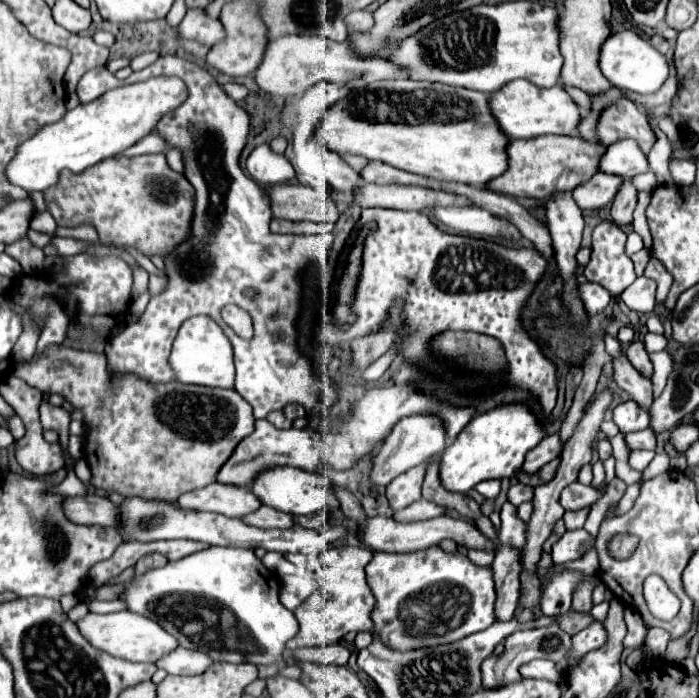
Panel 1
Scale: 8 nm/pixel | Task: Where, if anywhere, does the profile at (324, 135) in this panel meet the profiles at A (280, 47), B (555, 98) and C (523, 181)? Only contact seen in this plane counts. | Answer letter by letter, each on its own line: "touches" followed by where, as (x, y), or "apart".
A: touches (383, 79)
B: touches (496, 119)
C: touches (506, 168)

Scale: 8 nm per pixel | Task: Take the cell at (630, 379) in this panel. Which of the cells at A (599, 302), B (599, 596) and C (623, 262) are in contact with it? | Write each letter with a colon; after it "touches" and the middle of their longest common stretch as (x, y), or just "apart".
A: apart
B: apart
C: apart

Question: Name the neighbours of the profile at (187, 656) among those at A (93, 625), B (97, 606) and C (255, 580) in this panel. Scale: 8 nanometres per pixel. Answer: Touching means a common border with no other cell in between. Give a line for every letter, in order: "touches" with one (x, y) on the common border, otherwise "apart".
A: touches (168, 653)
B: apart
C: touches (198, 651)

